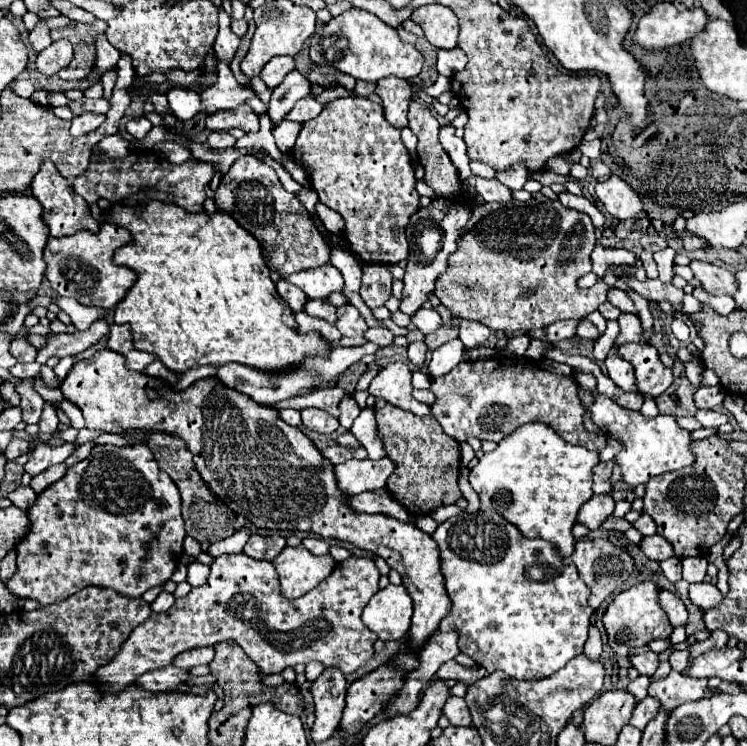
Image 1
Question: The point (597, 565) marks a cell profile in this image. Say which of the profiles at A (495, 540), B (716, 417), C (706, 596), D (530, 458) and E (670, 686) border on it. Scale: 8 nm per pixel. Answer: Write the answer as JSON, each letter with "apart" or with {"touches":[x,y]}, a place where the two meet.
{"A":{"touches":[581,580]},"B":"apart","C":"apart","D":{"touches":[572,550]},"E":"apart"}

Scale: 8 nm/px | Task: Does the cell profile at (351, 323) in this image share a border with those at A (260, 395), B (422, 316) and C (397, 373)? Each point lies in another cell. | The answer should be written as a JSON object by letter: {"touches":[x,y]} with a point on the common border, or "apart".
{"A":{"touches":[350,346]},"B":"apart","C":"apart"}

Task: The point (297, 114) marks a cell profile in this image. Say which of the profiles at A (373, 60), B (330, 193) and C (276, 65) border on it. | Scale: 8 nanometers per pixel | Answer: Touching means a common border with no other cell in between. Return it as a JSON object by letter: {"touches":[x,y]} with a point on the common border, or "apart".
{"A":"apart","B":{"touches":[313,118]},"C":"apart"}

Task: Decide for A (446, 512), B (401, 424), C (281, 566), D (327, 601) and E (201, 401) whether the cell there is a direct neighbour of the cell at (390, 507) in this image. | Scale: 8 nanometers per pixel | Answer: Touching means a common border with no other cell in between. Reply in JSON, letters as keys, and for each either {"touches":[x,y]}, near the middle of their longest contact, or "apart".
{"A":"apart","B":{"touches":[398,500]},"C":"apart","D":"apart","E":{"touches":[374,513]}}

